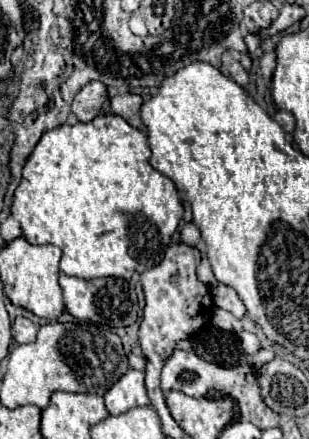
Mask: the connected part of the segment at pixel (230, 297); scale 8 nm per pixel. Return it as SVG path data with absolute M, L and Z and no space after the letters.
M218 284L216 288L212 288L212 298L214 298L214 304L218 308L224 308L224 310L232 312L236 318L246 316L246 308L238 300L238 294L232 288L226 288L224 284Z

